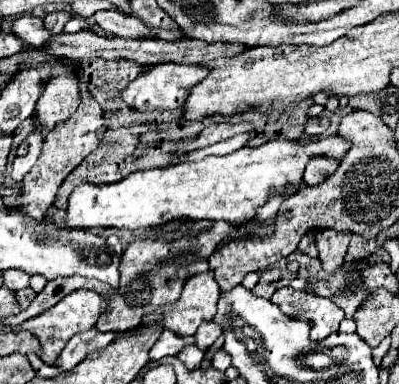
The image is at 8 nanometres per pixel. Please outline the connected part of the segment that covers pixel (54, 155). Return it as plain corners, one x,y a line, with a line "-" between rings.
80,106
70,120
58,124
44,140
42,152
38,156
38,166
34,166
22,180
24,194
20,196
22,200
20,210
34,220
42,220
44,212
52,206
56,192
64,182
64,176
68,176
68,172
72,172
72,168
76,168
76,164
80,164
80,160
84,160
84,156
88,156
100,144
104,132
106,132
106,120
102,116
102,110
100,110
100,116
96,116
88,108
80,110

